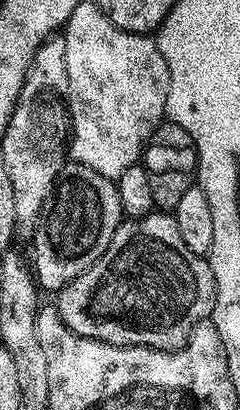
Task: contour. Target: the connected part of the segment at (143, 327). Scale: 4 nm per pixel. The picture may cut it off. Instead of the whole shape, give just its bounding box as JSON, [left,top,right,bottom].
[75,213,215,351]

